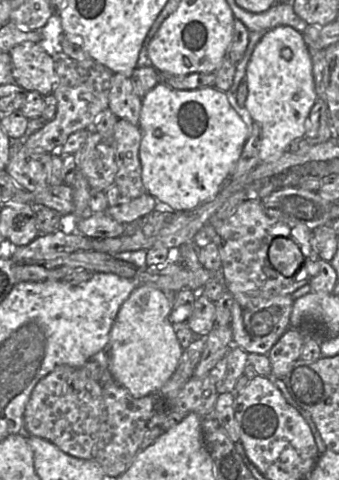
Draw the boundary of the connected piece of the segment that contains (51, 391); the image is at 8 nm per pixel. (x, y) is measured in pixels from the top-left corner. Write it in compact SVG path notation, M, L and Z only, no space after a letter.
M59 365L34 387L24 411L23 434L48 440L76 458L92 459L102 413L100 382L91 379L83 368Z

